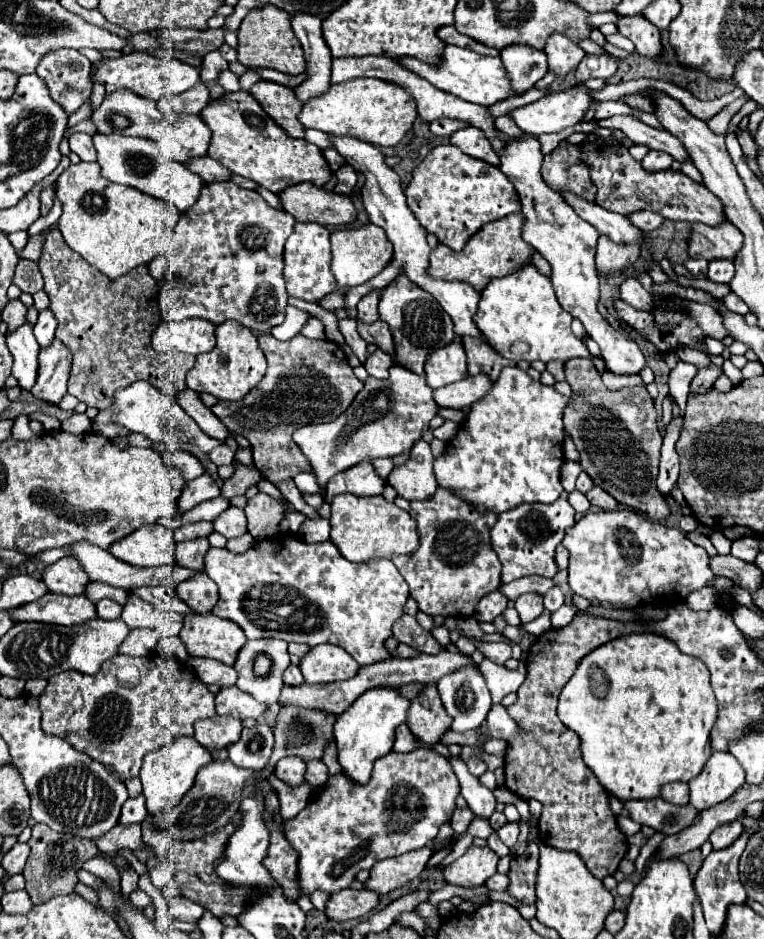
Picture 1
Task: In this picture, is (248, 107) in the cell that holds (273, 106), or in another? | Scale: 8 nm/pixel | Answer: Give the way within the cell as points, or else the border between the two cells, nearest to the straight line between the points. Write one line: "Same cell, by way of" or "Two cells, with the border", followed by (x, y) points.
Two cells, with the border (249, 92), (260, 103), (264, 112), (270, 118), (273, 118), (274, 122), (277, 122), (278, 126), (281, 126), (282, 130), (290, 138), (304, 139)

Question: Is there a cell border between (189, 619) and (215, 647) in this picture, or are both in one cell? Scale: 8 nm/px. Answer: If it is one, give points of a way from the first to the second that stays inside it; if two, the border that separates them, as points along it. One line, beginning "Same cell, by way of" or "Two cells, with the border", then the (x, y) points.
Same cell, by way of (215, 630)

